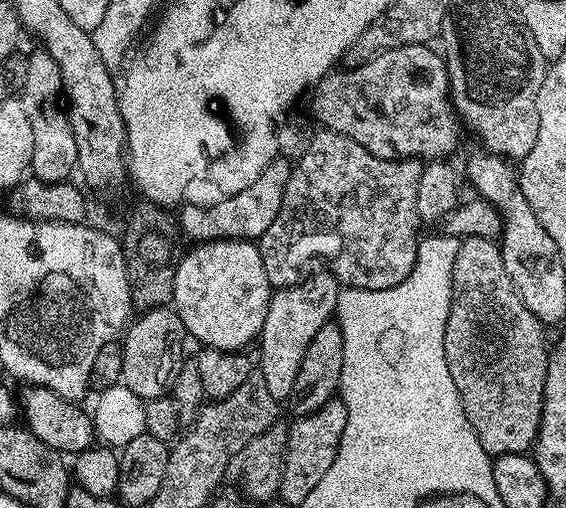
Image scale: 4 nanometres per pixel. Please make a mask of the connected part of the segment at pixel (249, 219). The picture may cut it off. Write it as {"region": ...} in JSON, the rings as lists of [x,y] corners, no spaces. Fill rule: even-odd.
{"region":[[[284,157],[272,159],[243,189],[238,195],[233,195],[230,199],[224,199],[218,203],[212,203],[209,207],[182,206],[179,211],[179,231],[185,235],[189,241],[208,241],[211,239],[247,239],[250,241],[260,240],[263,233],[267,233],[267,225],[279,217],[279,205],[283,205],[283,192],[287,189],[287,181],[291,177],[293,168],[290,160]]]}

